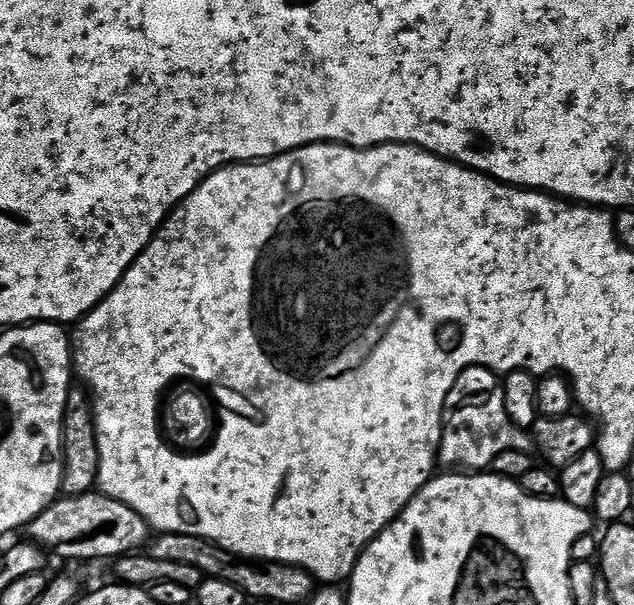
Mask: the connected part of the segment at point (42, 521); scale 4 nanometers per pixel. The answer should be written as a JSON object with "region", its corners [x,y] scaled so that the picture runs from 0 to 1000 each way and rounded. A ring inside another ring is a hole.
{"region":[[[150,812],[88,826],[49,863],[46,879],[54,899],[74,911],[82,907],[90,919],[112,927],[150,927],[155,921],[188,924],[224,909],[219,906],[226,899],[227,906],[235,894],[232,860],[215,841]]]}

